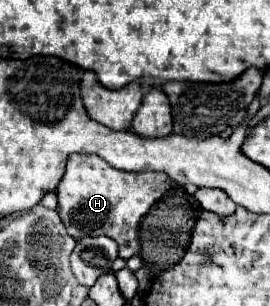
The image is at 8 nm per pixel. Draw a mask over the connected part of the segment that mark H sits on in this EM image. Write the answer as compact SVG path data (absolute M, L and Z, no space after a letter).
M76 153L68 157L66 173L58 183L58 213L66 231L80 241L90 235L106 235L118 243L120 257L130 259L138 255L138 225L148 209L162 199L170 185L166 173L148 171L148 173L130 173L120 171L102 161L98 155Z

